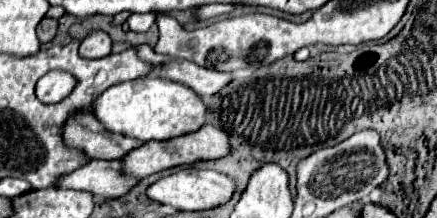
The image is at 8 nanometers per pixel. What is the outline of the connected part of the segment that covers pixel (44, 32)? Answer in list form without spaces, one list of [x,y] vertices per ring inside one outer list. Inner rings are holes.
[[[44,17],[40,21],[40,25],[38,25],[38,39],[40,39],[40,43],[50,43],[54,39],[54,35],[56,35],[56,29],[58,29],[58,21]]]

